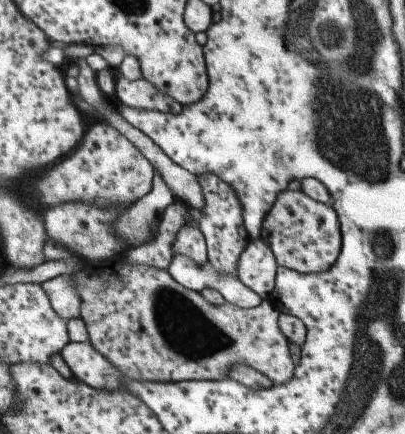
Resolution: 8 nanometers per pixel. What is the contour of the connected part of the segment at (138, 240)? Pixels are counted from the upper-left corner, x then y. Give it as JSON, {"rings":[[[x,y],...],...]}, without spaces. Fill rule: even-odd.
{"rings":[[[155,169],[153,189],[149,195],[132,205],[130,211],[126,211],[114,225],[116,235],[124,241],[130,243],[132,248],[143,246],[151,242],[154,237],[152,229],[158,228],[160,219],[165,214],[166,209],[175,201],[172,189],[162,177],[162,171]]]}

